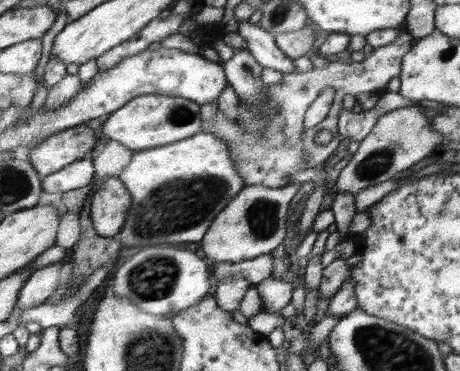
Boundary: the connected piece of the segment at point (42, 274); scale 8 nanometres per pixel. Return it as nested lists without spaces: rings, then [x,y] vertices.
[[[63,260],[33,271],[27,279],[16,305],[16,309],[26,310],[41,305],[58,288],[61,281],[61,268]]]

